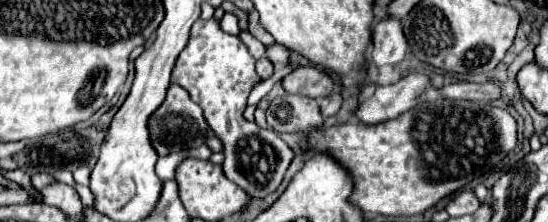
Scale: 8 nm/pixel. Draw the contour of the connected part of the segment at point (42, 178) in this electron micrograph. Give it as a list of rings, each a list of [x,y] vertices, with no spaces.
[[[35,173],[35,175],[31,177],[31,185],[33,185],[33,189],[37,189],[37,191],[41,191],[43,187],[47,187],[47,185],[51,185],[51,183],[57,183],[57,179],[55,179],[53,175],[49,175],[49,173]]]

